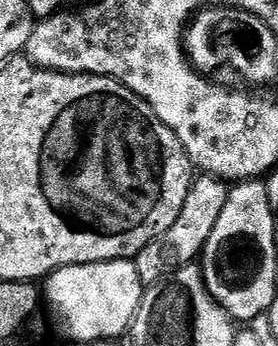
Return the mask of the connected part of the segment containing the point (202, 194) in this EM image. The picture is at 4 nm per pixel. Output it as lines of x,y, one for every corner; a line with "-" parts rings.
201,173
193,177
192,187
186,196
186,204
182,204
182,212
178,212
178,220
162,232
142,252
135,256
138,276
145,287
158,284
163,278
169,278
183,266
191,266
204,253
206,240
210,240
210,232
214,232
214,224
218,224
218,216
222,216
222,208
226,208
226,196
230,186
223,178
215,178
212,174

